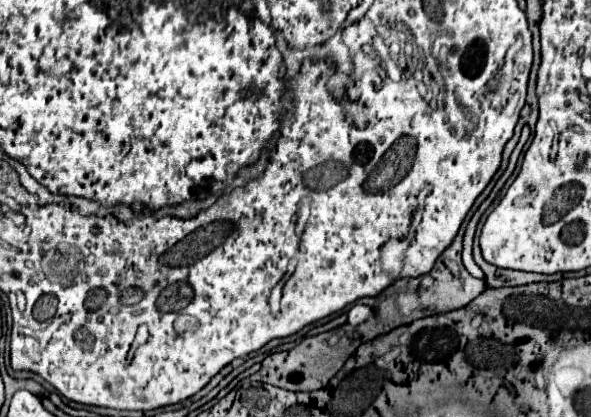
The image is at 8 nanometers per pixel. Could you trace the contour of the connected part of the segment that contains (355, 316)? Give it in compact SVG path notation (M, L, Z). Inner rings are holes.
M354 305L350 311L348 311L348 323L350 325L360 325L362 321L366 321L370 317L370 309L364 307L364 305Z

